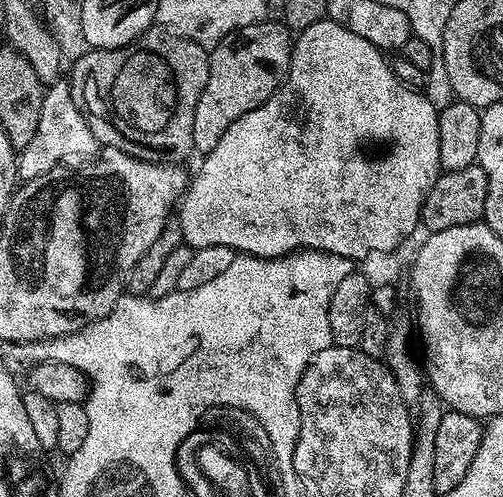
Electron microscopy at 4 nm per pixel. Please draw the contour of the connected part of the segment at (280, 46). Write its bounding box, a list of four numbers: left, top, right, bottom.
[193,22,293,154]

